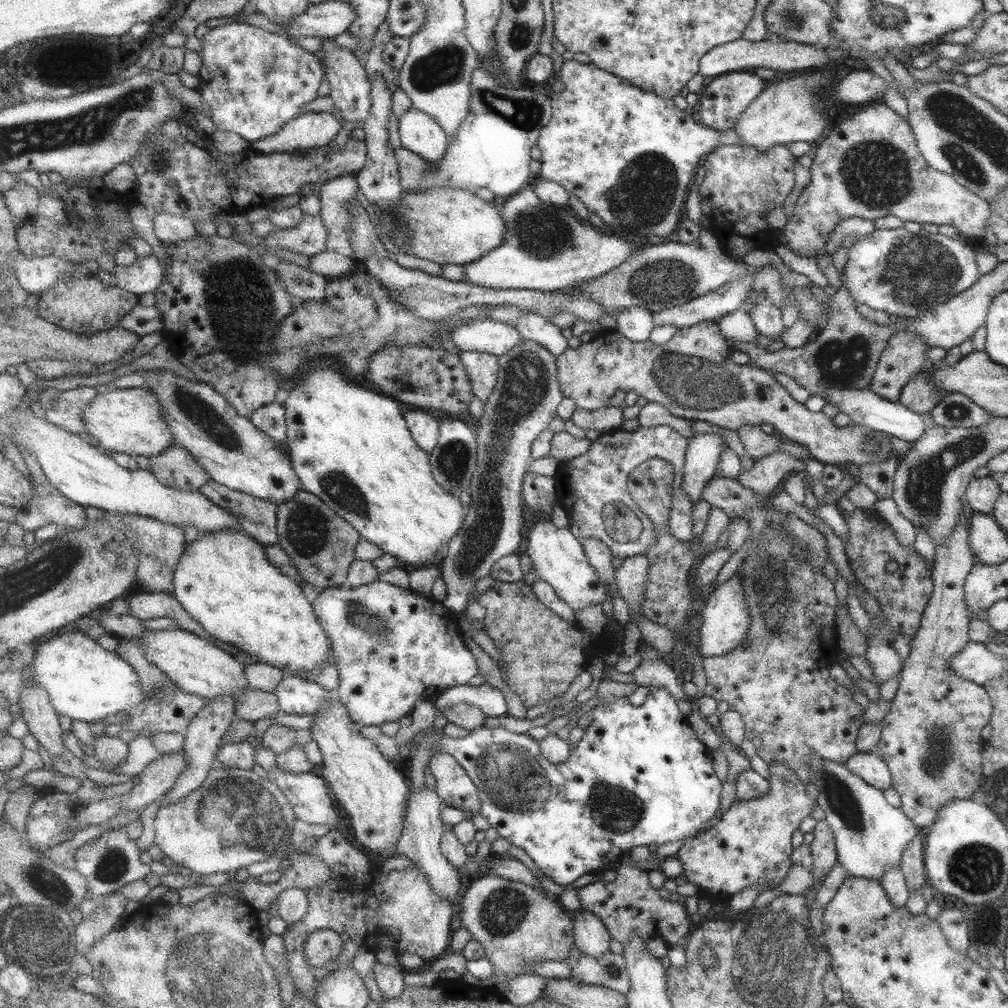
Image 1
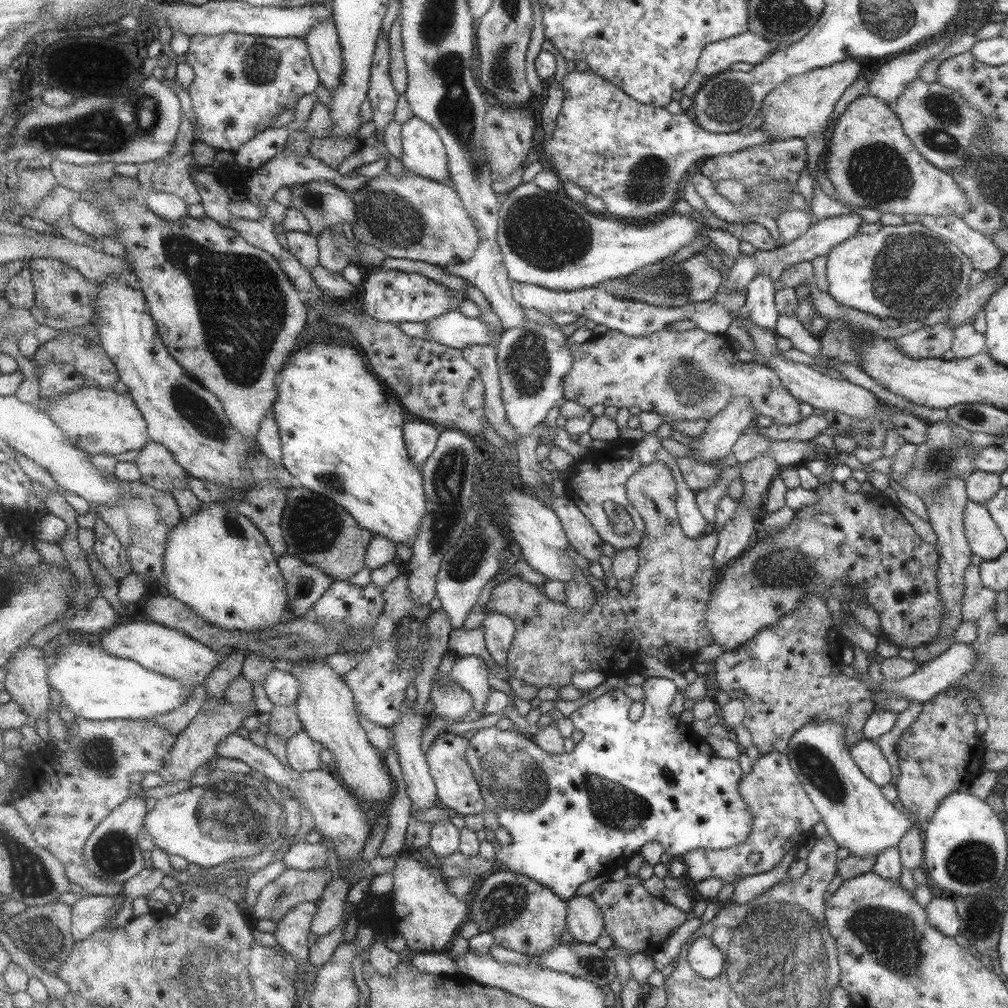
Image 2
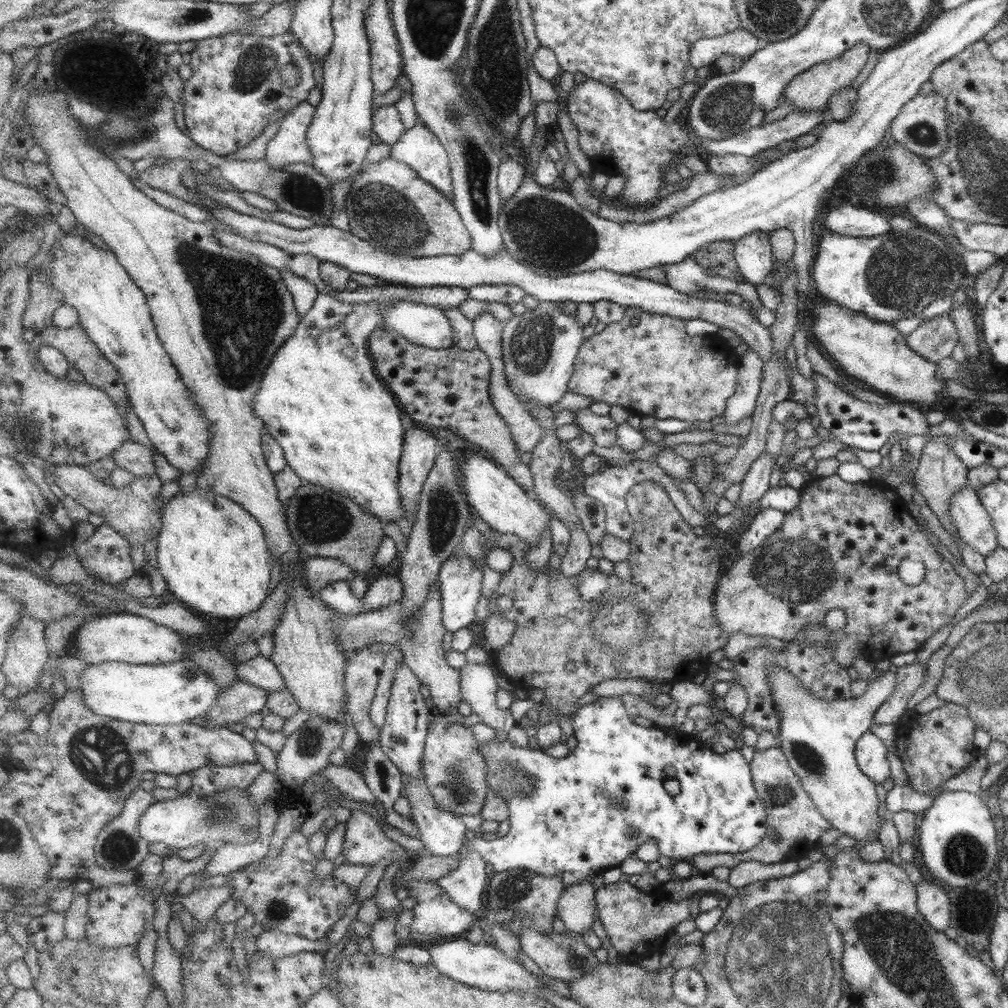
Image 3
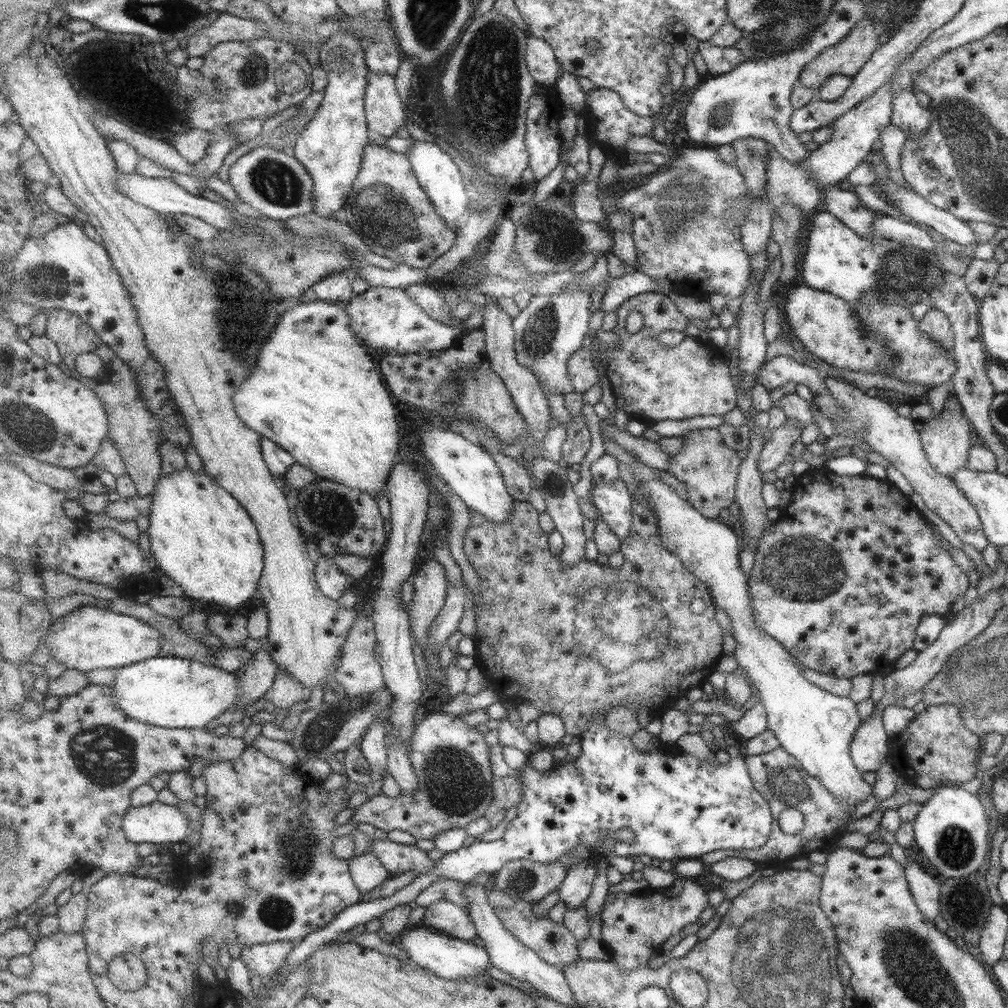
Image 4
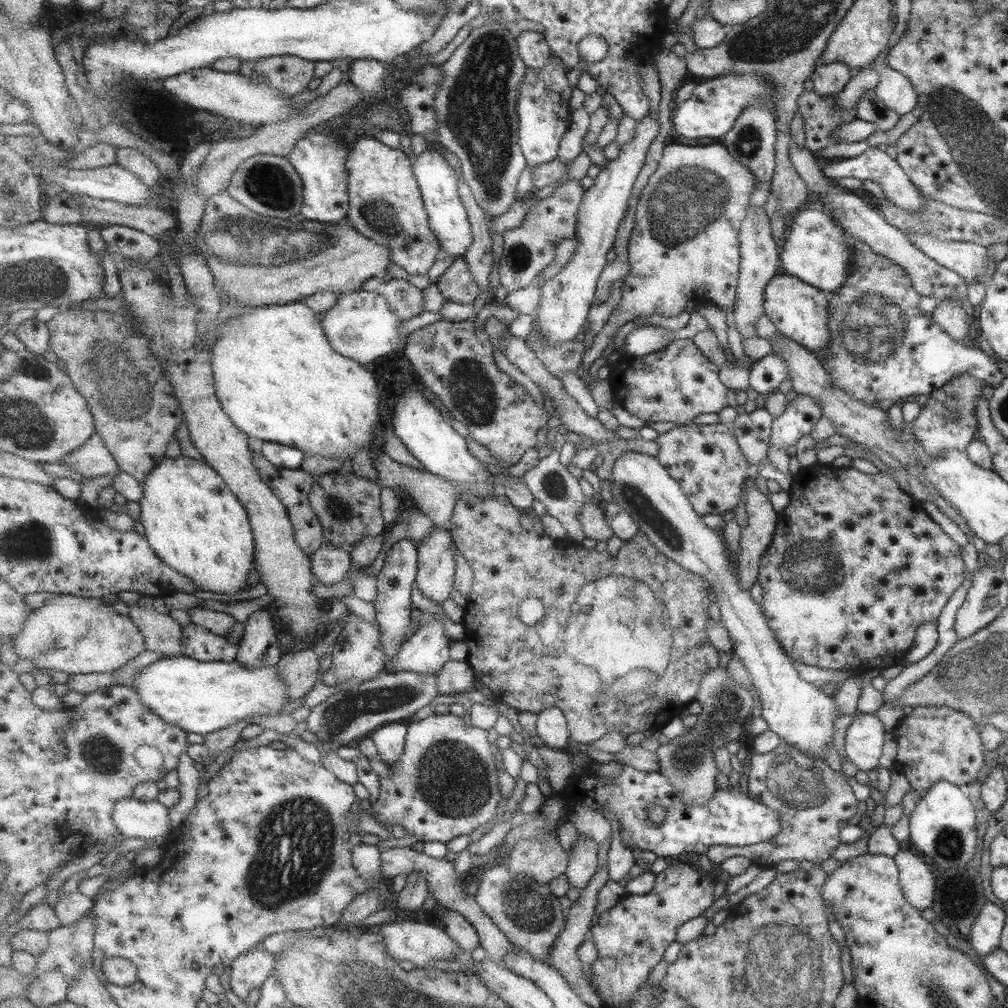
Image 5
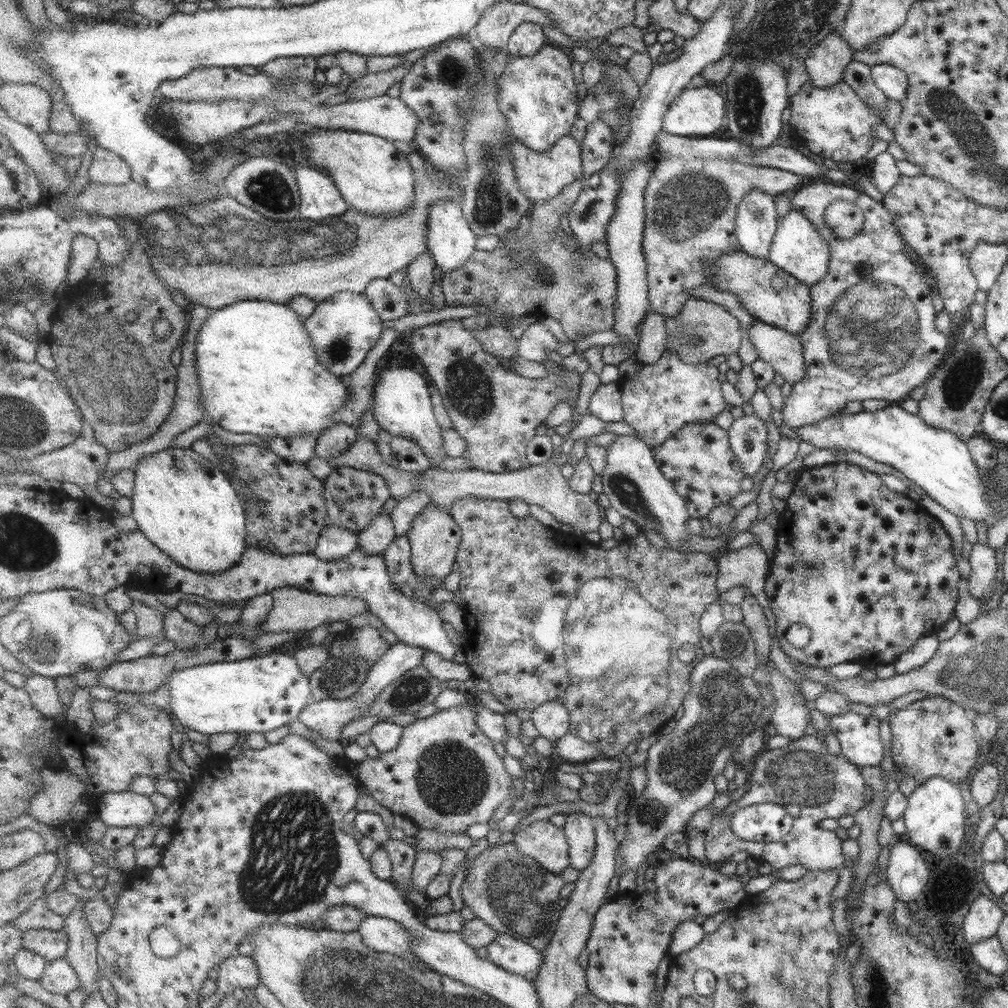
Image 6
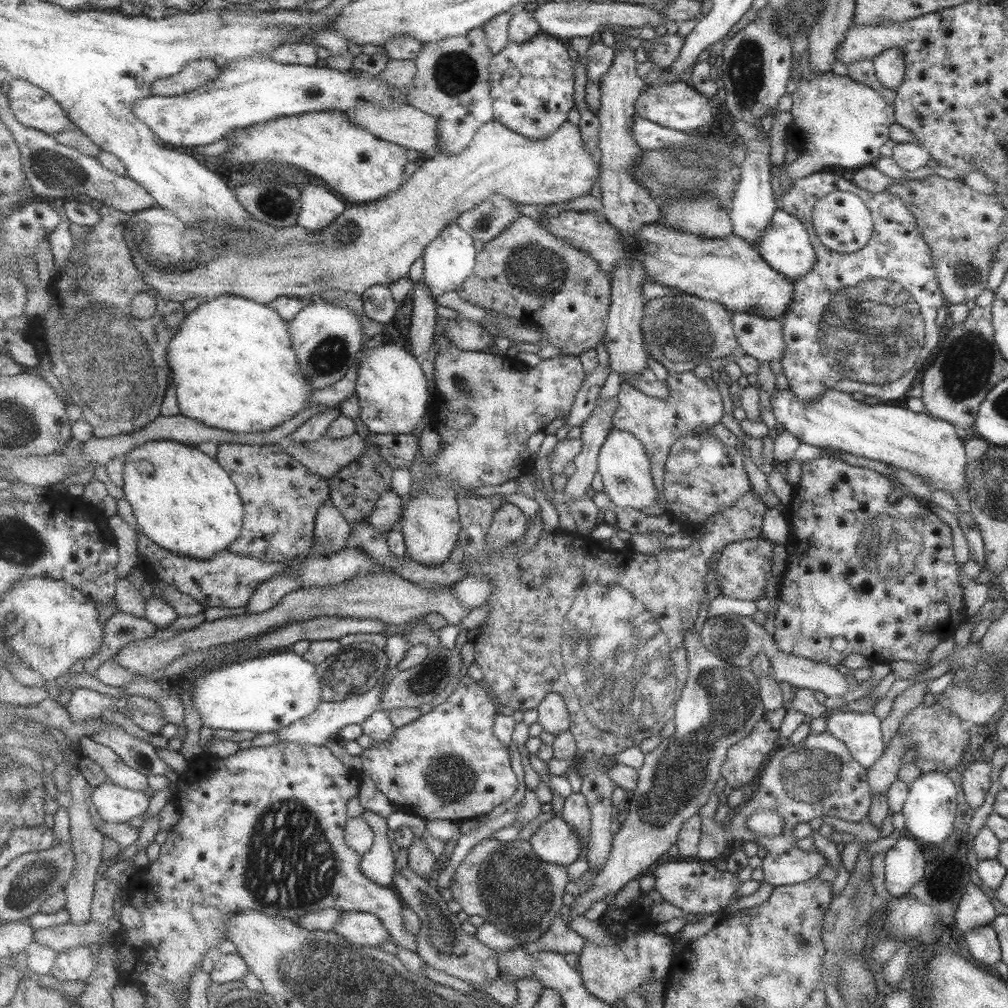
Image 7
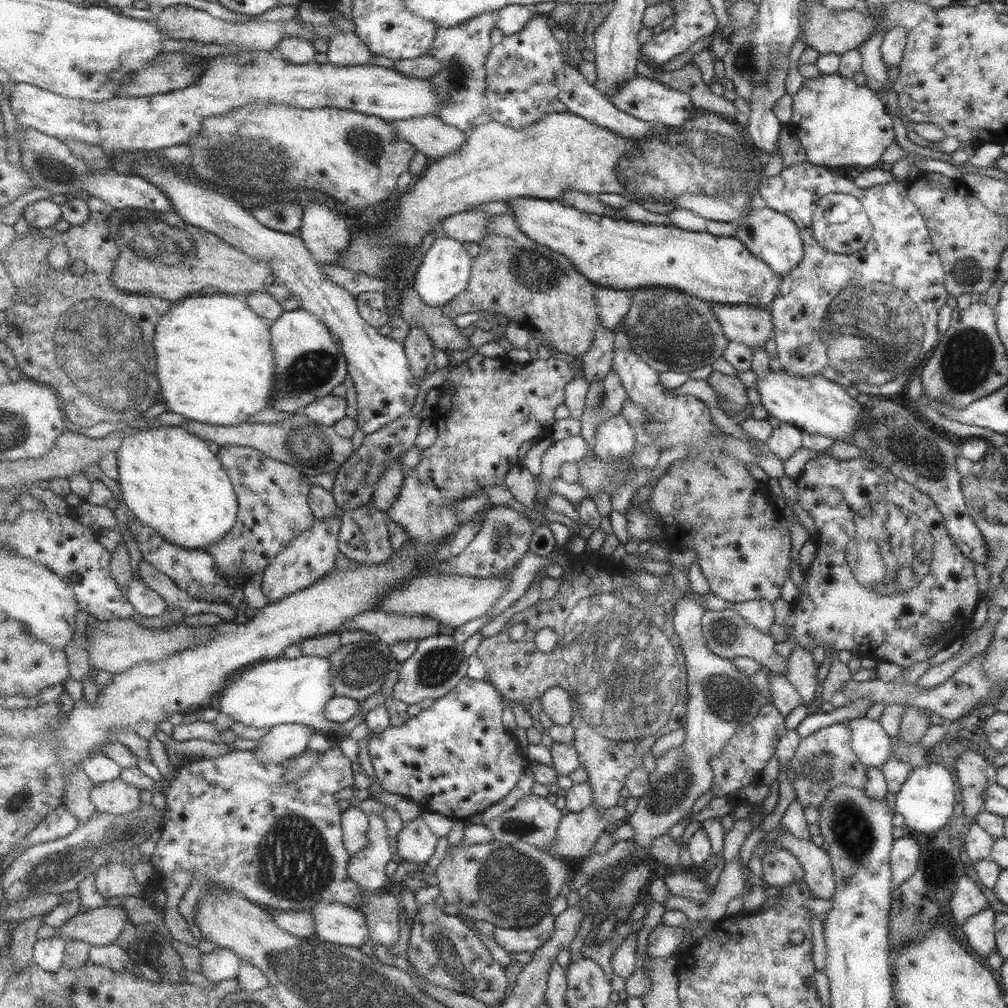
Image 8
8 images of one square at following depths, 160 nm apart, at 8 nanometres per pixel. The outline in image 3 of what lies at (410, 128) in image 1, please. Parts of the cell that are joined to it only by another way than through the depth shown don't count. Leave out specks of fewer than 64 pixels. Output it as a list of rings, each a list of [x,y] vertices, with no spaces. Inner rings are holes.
[[[417,123],[406,130],[394,144],[391,157],[412,166],[445,198],[454,200],[456,194],[448,150],[425,124]]]

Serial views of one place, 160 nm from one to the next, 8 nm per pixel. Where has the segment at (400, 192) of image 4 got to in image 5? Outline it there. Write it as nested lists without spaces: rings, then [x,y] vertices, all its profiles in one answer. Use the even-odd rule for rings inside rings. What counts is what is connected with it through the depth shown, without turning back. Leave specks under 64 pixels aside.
[[[377,136],[359,137],[351,146],[346,160],[348,176],[348,191],[350,196],[350,211],[347,220],[365,236],[392,250],[394,263],[413,276],[427,276],[431,267],[444,252],[432,231],[429,215],[425,208],[424,197],[414,171],[413,159],[400,148],[385,146]]]

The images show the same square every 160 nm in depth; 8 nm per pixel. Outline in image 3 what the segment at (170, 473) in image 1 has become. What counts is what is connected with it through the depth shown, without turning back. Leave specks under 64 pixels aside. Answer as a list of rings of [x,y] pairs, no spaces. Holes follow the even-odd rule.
[[[129,439],[111,457],[115,459],[118,468],[124,468],[136,477],[142,477],[155,472],[153,456],[153,452],[147,446]]]

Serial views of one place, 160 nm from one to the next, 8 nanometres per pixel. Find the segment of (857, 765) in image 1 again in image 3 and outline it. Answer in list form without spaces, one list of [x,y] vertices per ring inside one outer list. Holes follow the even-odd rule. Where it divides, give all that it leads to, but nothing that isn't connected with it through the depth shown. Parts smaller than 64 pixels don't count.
[[[870,731],[864,732],[856,742],[855,746],[856,763],[860,771],[873,784],[882,784],[889,777],[889,768],[885,760],[885,746],[877,736],[873,736]]]

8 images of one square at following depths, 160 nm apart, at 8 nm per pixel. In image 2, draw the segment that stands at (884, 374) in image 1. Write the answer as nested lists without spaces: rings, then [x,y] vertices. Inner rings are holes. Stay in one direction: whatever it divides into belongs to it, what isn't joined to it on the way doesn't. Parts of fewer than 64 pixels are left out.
[[[939,323],[924,326],[912,334],[905,334],[899,339],[893,340],[893,342],[905,356],[914,359],[941,359],[942,354],[951,347],[953,332],[954,330],[947,328],[947,324]]]

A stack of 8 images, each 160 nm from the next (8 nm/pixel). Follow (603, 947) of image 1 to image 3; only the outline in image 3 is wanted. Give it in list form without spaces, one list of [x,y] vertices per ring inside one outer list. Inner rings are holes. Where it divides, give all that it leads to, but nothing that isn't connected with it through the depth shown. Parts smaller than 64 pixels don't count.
[[[588,880],[567,887],[558,902],[558,917],[564,922],[566,930],[575,932],[575,934],[583,935],[587,930],[593,930],[595,918],[598,917],[597,912],[598,902],[596,901],[595,886]]]

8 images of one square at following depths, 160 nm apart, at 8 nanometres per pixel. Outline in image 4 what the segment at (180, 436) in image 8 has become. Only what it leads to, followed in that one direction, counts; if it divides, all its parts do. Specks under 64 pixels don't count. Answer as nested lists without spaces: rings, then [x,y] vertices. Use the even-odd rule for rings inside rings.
[[[189,468],[163,474],[157,481],[150,508],[147,529],[152,542],[152,554],[162,572],[183,590],[184,596],[213,604],[223,610],[239,610],[246,602],[258,597],[259,579],[264,571],[264,544],[260,532],[248,510],[205,470],[195,472]]]

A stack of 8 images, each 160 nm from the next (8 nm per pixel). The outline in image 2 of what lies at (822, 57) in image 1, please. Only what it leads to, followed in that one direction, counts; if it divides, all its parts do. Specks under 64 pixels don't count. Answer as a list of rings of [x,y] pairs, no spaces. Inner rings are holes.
[[[755,33],[743,34],[708,44],[698,62],[698,72],[713,77],[729,70],[732,64],[744,62],[748,67],[760,63],[774,49],[770,42]]]

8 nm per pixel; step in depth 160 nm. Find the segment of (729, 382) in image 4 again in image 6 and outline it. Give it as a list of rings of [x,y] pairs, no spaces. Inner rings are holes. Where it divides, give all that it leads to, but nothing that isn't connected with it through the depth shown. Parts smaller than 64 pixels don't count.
[[[541,320],[525,330],[519,339],[519,357],[541,364],[551,352],[556,352],[557,342]],[[668,349],[659,362],[656,362],[655,365],[643,365],[643,369],[633,377],[633,379],[625,379],[620,378],[618,380],[618,384],[621,388],[622,392],[622,405],[624,410],[624,421],[629,424],[629,426],[633,427],[635,430],[637,437],[643,440],[652,450],[657,450],[661,447],[662,443],[665,443],[675,432],[680,431],[681,428],[690,424],[697,423],[713,423],[715,422],[715,418],[723,412],[723,410],[729,410],[729,404],[725,402],[725,398],[723,398],[723,392],[721,392],[721,380],[719,380],[719,376],[721,376],[722,367],[717,366],[709,366],[709,364],[687,364],[684,360],[681,360],[681,357],[677,355],[677,353],[673,353],[671,349]]]

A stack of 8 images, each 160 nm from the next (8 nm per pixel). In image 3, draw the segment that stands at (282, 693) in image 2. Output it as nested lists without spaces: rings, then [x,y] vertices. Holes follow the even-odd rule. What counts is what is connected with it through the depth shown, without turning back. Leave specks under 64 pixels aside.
[[[259,654],[253,660],[238,663],[236,671],[240,680],[260,686],[267,692],[286,686],[283,675],[270,657],[265,658],[265,656]]]

